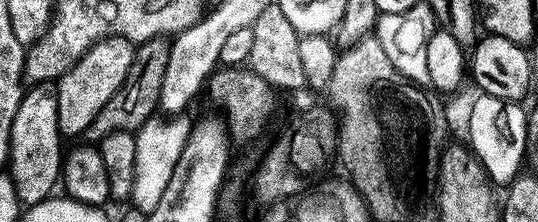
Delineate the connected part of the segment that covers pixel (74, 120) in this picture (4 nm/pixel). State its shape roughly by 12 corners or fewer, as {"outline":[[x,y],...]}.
{"outline":[[123,34],[87,48],[60,77],[60,131],[79,137],[123,86],[135,53]]}

